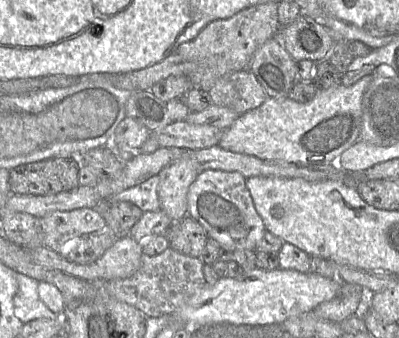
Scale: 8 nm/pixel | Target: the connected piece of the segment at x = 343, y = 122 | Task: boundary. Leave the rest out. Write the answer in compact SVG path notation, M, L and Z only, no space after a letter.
M368 75L351 86L338 85L317 90L314 98L307 103L299 103L289 98L269 97L259 107L241 114L230 127L223 130L218 146L267 161L281 161L300 166L334 165L345 150L359 141L363 96L373 78L373 75Z

